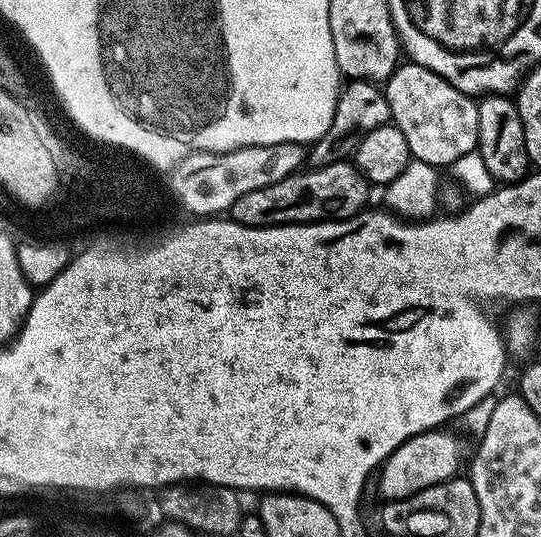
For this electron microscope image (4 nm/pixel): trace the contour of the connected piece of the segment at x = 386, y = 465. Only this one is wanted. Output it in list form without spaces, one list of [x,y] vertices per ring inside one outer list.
[[[446,431],[417,433],[415,437],[400,443],[400,447],[396,447],[396,451],[392,451],[392,455],[386,457],[376,473],[378,493],[383,502],[408,499],[436,483],[449,481],[459,472],[462,449],[452,436],[442,432]]]

